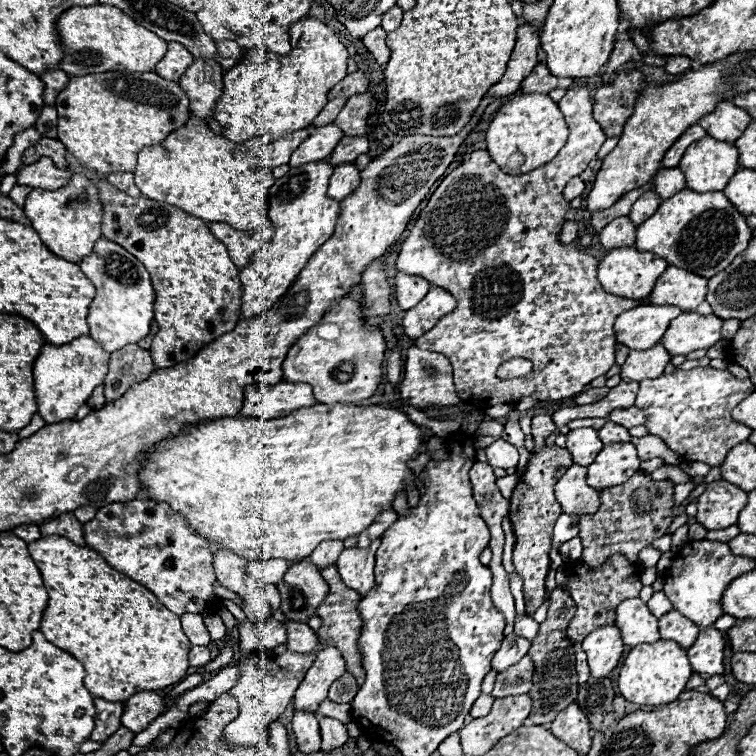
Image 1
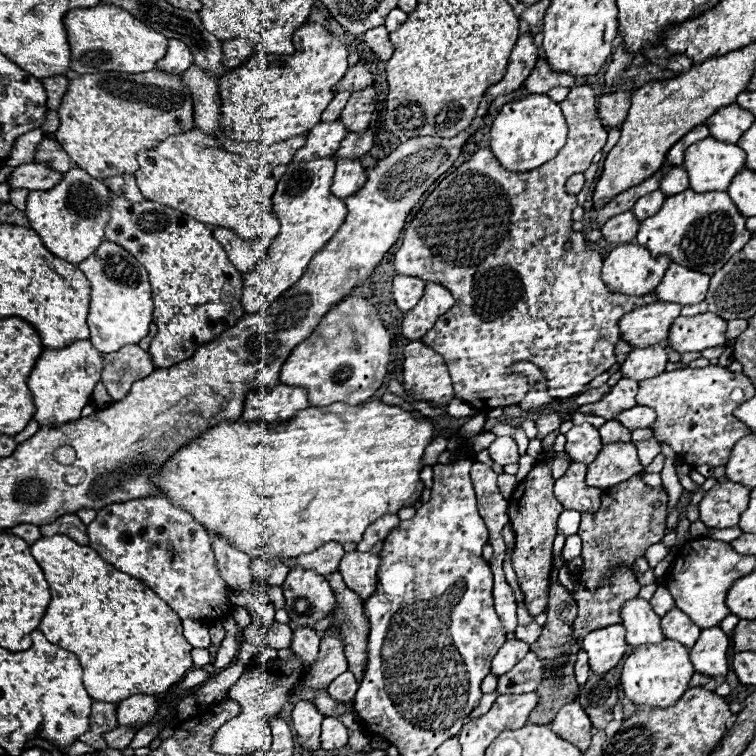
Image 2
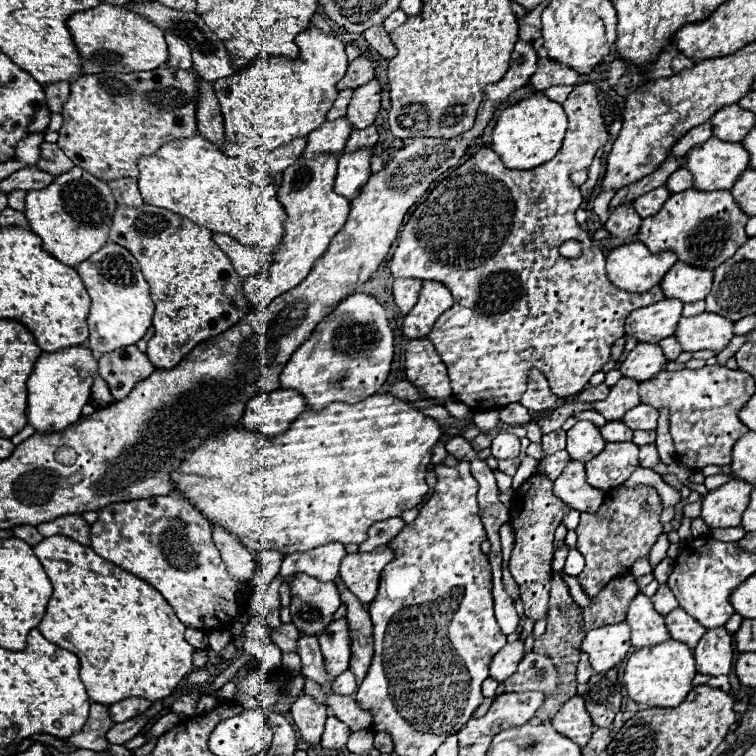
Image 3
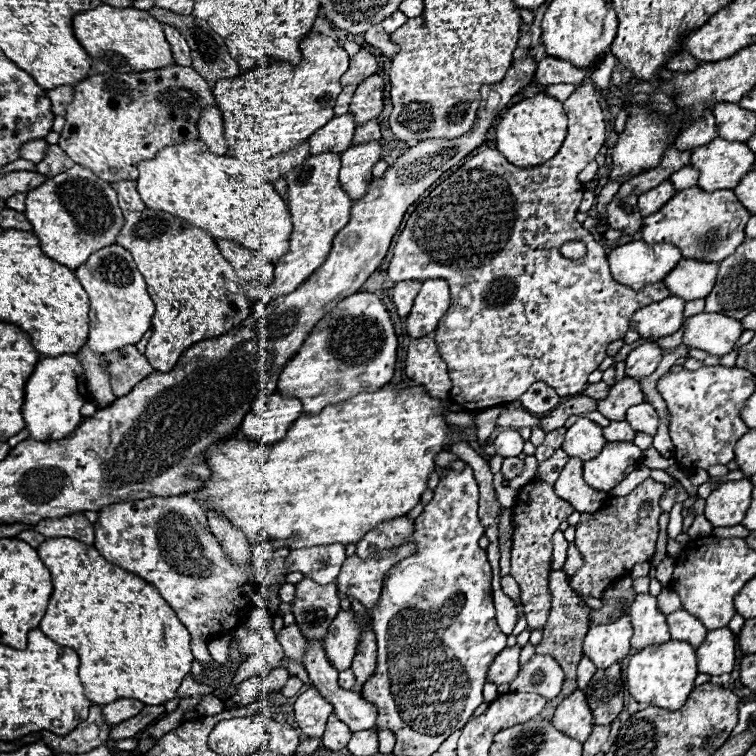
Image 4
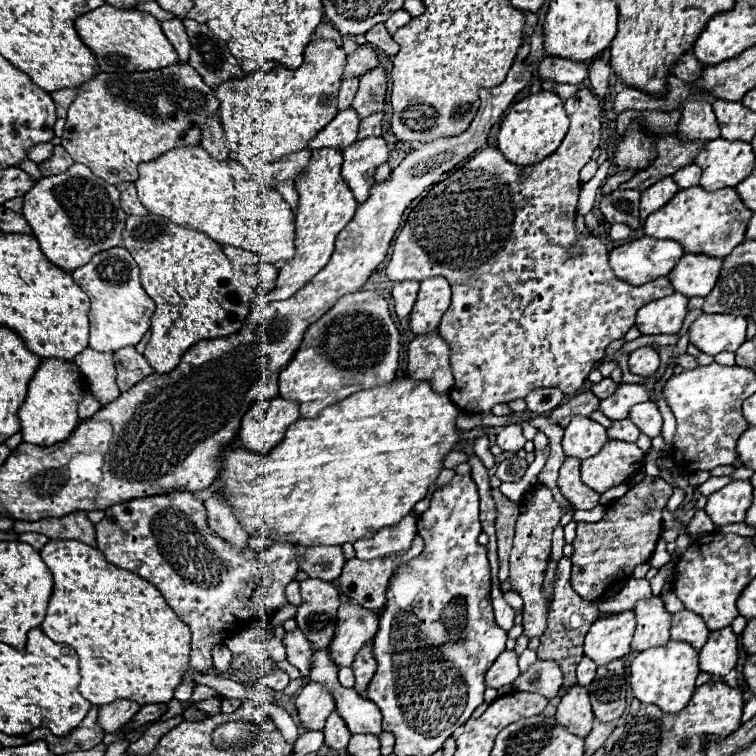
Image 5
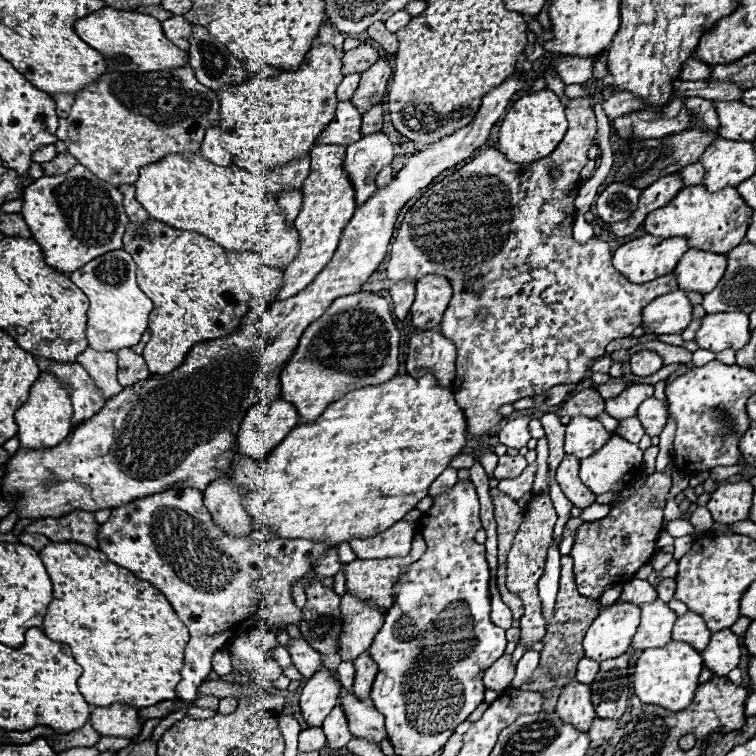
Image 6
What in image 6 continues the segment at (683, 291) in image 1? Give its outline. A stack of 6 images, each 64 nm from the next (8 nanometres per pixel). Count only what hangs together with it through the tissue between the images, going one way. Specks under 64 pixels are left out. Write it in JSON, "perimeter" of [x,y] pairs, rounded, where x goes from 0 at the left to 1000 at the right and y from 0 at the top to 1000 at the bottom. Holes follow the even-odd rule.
{"perimeter":[[[913,328],[899,341],[892,360],[899,384],[921,384],[937,389],[950,378],[960,360],[960,339]]]}

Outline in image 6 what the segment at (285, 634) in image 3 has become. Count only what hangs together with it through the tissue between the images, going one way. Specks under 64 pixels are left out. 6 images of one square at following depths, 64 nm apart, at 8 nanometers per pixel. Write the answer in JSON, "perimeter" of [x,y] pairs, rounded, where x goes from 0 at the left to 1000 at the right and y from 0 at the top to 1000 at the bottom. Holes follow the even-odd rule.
{"perimeter":[[[384,847],[381,852],[381,862],[386,868],[389,881],[397,886],[397,892],[402,897],[410,897],[423,881],[426,881],[426,865],[415,862],[415,857],[410,857],[410,852],[405,852],[405,847]]]}

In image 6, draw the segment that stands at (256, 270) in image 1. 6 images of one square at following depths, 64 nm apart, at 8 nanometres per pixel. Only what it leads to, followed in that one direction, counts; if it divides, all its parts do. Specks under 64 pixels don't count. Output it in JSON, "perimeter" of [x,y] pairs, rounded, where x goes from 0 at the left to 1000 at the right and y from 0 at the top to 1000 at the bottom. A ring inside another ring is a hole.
{"perimeter":[[[421,190],[410,198],[410,233],[405,235],[399,246],[402,267],[397,275],[394,288],[389,291],[389,302],[397,310],[397,333],[392,344],[376,357],[376,378],[368,389],[368,397],[378,397],[384,392],[392,392],[399,381],[405,381],[421,360],[437,347],[455,299],[463,294],[471,278],[471,257],[468,246],[460,238],[460,230],[455,225],[455,193],[447,190]]]}

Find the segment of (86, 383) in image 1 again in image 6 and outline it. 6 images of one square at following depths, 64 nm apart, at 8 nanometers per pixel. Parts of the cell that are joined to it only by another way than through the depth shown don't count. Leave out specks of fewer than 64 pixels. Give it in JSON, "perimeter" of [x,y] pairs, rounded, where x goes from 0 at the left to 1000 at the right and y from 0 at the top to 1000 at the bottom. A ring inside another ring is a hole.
{"perimeter":[[[56,492],[53,500],[42,508],[37,529],[21,542],[19,553],[21,553],[21,561],[24,561],[26,593],[48,595],[48,593],[77,590],[95,569],[95,563],[93,563],[95,534],[93,534],[87,513],[82,513],[82,508],[71,497]]]}

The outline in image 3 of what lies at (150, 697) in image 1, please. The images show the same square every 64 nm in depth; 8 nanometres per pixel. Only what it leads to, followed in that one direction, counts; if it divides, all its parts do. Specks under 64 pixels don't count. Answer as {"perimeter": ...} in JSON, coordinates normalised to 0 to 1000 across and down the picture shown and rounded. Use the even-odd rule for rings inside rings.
{"perimeter":[[[177,923],[177,926],[159,926],[156,931],[143,934],[143,942],[148,947],[151,955],[161,955],[161,952],[172,952],[188,942],[193,942],[198,937],[196,926],[188,923]]]}

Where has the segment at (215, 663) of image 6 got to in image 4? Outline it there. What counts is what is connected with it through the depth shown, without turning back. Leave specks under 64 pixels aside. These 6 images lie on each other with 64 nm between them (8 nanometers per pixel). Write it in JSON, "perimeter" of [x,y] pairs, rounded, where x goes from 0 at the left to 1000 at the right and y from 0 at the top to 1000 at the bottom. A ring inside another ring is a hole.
{"perimeter":[[[294,841],[275,852],[278,865],[288,881],[296,881],[302,876],[302,849],[304,849],[304,841]]]}

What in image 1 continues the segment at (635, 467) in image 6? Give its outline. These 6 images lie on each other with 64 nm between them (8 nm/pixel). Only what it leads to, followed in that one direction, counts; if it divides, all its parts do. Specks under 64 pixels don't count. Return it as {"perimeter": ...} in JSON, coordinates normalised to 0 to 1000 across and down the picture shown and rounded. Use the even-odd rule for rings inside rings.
{"perimeter":[[[833,585],[802,587],[788,608],[778,616],[778,643],[788,648],[825,640],[839,624],[847,622],[841,593]]]}

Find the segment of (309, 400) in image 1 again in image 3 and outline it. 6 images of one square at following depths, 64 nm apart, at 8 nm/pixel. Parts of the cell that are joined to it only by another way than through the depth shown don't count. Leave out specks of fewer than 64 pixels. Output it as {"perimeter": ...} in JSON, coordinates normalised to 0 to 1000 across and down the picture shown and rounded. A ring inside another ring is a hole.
{"perimeter":[[[362,516],[339,524],[320,550],[320,563],[325,569],[344,571],[349,579],[362,579],[378,571],[384,561],[405,542],[405,532],[389,516]]]}

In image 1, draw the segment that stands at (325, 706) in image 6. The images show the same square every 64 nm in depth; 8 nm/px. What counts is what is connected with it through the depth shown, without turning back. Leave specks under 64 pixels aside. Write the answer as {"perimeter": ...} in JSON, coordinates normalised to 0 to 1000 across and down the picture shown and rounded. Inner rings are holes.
{"perimeter":[[[392,942],[386,950],[386,966],[392,971],[392,984],[397,995],[413,997],[423,992],[423,963],[415,942]]]}

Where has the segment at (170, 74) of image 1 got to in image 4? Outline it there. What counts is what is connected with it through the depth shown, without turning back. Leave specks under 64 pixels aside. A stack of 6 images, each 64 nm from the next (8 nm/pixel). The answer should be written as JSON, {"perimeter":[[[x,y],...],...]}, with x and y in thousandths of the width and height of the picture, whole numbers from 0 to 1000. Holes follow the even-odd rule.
{"perimeter":[[[214,32],[214,34],[217,34],[220,53],[228,61],[230,85],[235,85],[235,87],[254,87],[254,82],[251,82],[251,63],[246,58],[246,50],[230,34],[222,34],[222,32]]]}

